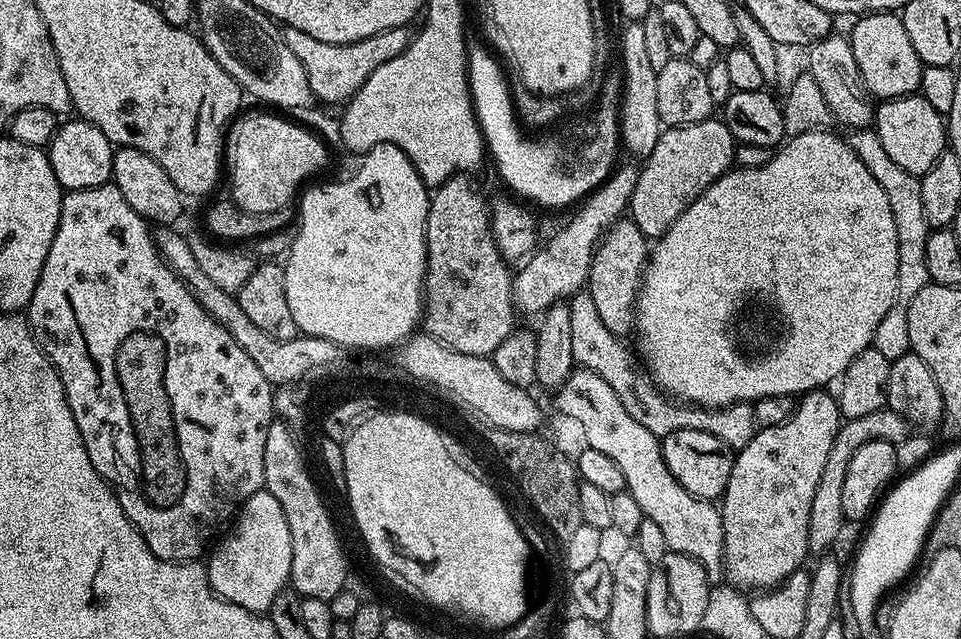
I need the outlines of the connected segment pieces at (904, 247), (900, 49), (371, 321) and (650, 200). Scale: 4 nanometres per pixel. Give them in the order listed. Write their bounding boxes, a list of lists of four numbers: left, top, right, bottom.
[[847,130,930,362],[850,12,925,102],[283,142,430,349],[630,118,737,238]]

